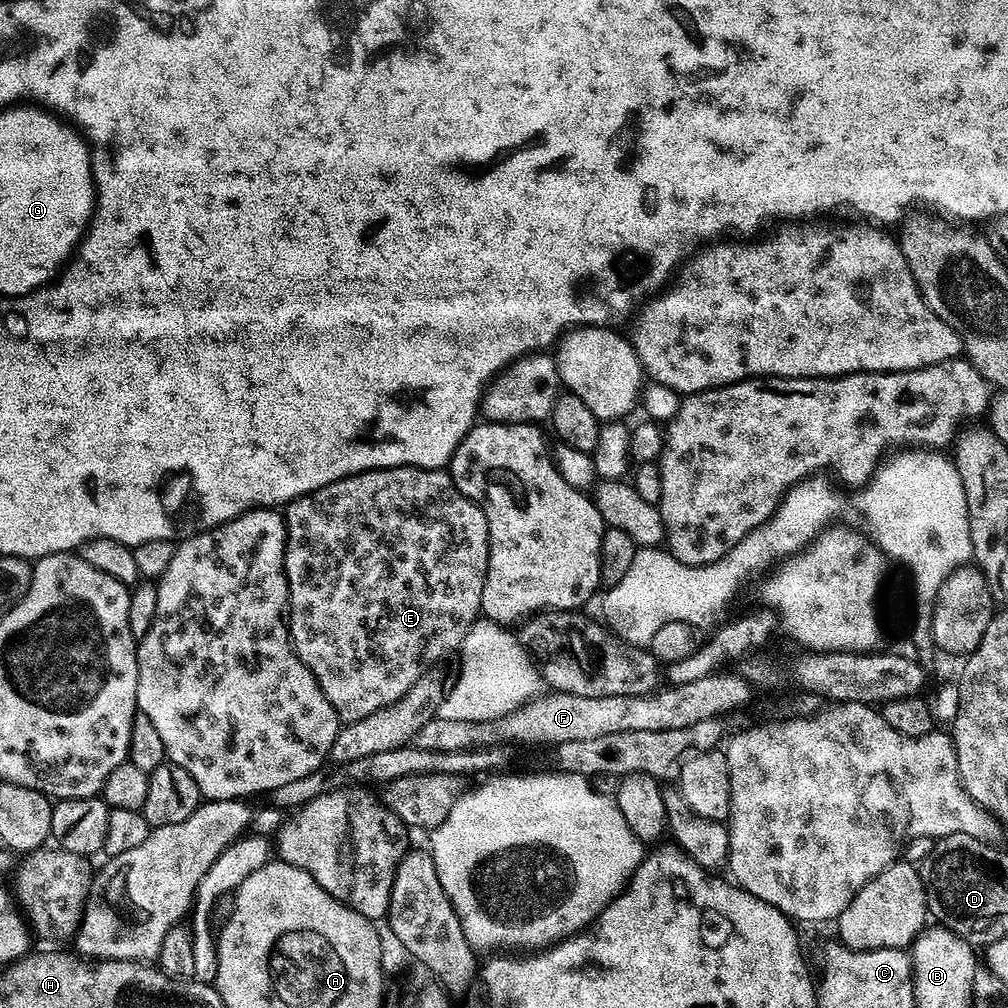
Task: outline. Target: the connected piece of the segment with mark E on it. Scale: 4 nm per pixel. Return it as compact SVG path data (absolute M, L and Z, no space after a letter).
M375 468L359 472L294 498L283 509L282 515L288 531L284 573L288 579L288 633L292 636L292 647L300 661L312 671L318 686L322 686L322 694L330 698L330 706L334 706L344 724L353 724L366 718L366 714L374 714L374 710L382 710L398 702L408 693L410 686L418 682L418 678L435 669L439 660L459 649L470 626L481 615L480 603L488 569L486 514L482 514L476 503L465 498L447 471L439 468Z

